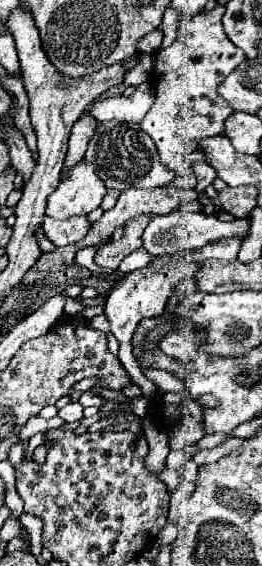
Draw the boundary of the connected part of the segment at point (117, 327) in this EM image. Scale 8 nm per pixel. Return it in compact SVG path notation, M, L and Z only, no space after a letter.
M232 236L232 238L226 238L226 240L210 242L210 244L202 246L202 248L198 248L198 250L190 252L188 256L156 256L156 260L152 264L148 264L146 268L134 270L130 274L122 276L120 280L116 280L116 284L114 284L114 288L112 288L110 296L108 296L104 314L110 320L110 332L120 342L118 358L122 366L126 368L132 381L140 386L144 398L153 398L157 387L140 370L140 366L132 353L132 334L134 334L138 322L144 320L144 318L150 318L150 316L160 316L164 312L166 300L172 294L172 288L176 286L176 282L186 278L186 274L194 276L194 272L198 272L198 264L202 264L202 260L206 260L206 258L234 260L238 250L240 250L240 244L242 244L242 236Z

